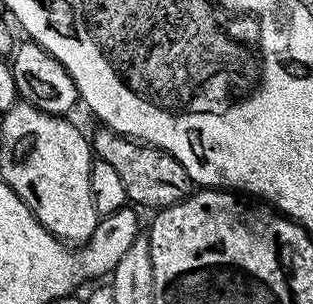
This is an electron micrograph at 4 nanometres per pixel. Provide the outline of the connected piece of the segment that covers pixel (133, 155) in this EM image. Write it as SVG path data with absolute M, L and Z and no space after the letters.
M99 126L98 132L92 135L92 151L97 158L108 161L112 169L120 176L124 185L127 200L135 208L154 207L161 209L176 205L180 200L191 194L192 184L184 165L176 161L161 147L151 147L148 143L139 143L136 139L129 139L127 135L117 135L109 127Z

